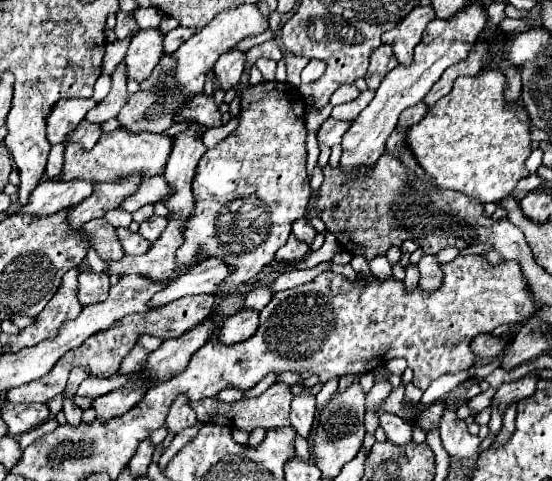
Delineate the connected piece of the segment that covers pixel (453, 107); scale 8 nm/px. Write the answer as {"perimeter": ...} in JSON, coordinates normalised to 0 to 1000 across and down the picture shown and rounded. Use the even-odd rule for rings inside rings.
{"perimeter":[[[879,146],[875,154],[853,162],[828,162],[821,187],[810,200],[803,200],[759,258],[741,266],[737,308],[748,316],[755,341],[781,370],[788,370],[795,391],[832,395],[846,407],[871,416],[871,424],[882,424],[911,416],[933,391],[937,374],[958,362],[951,349],[951,333],[962,320],[958,241],[955,233],[944,233],[937,241],[926,229],[915,229],[911,183],[915,183],[915,158],[904,146]]]}

